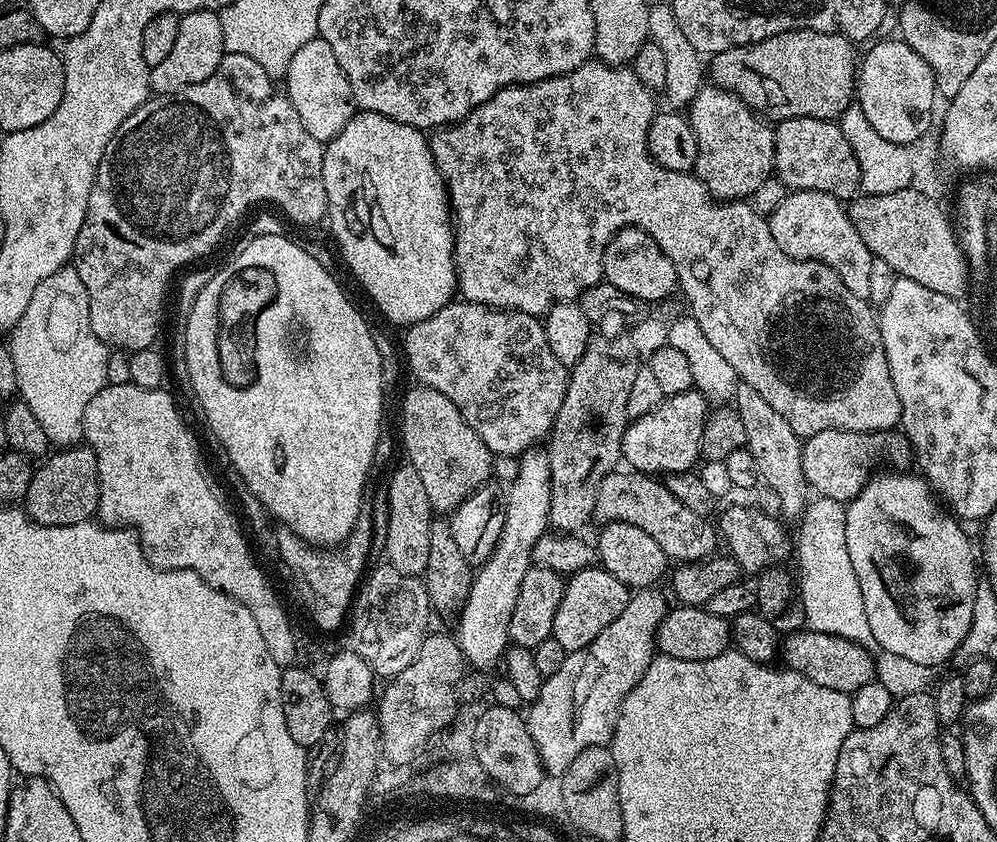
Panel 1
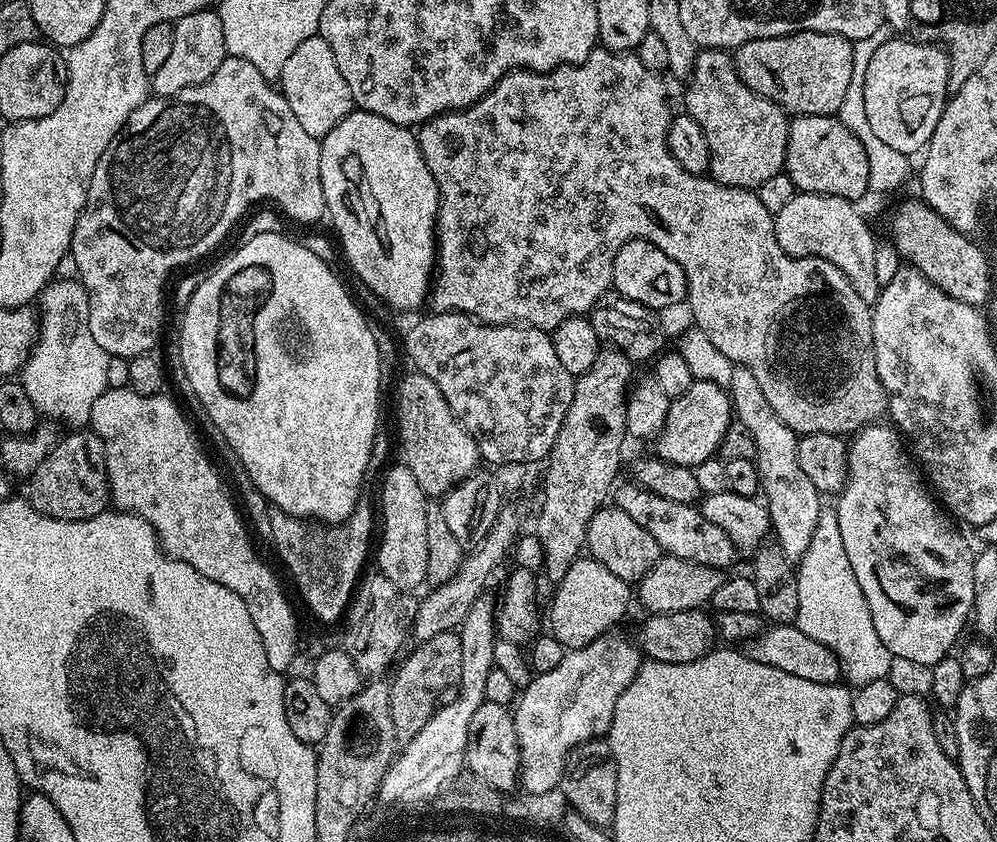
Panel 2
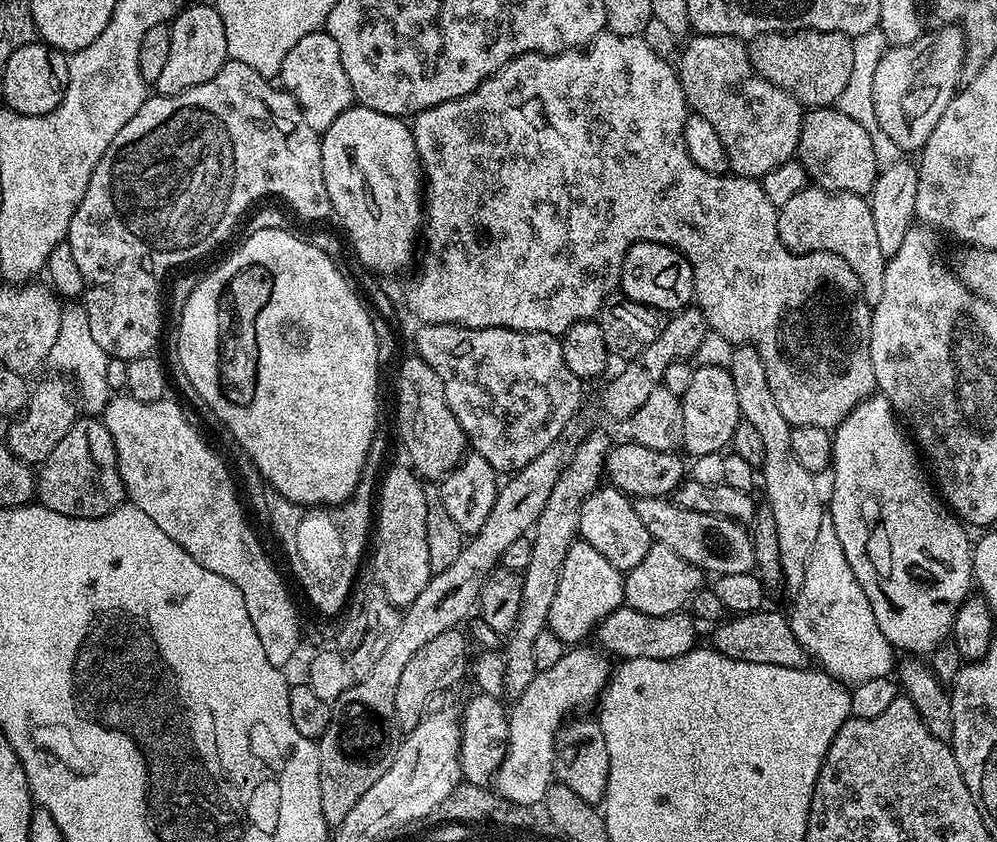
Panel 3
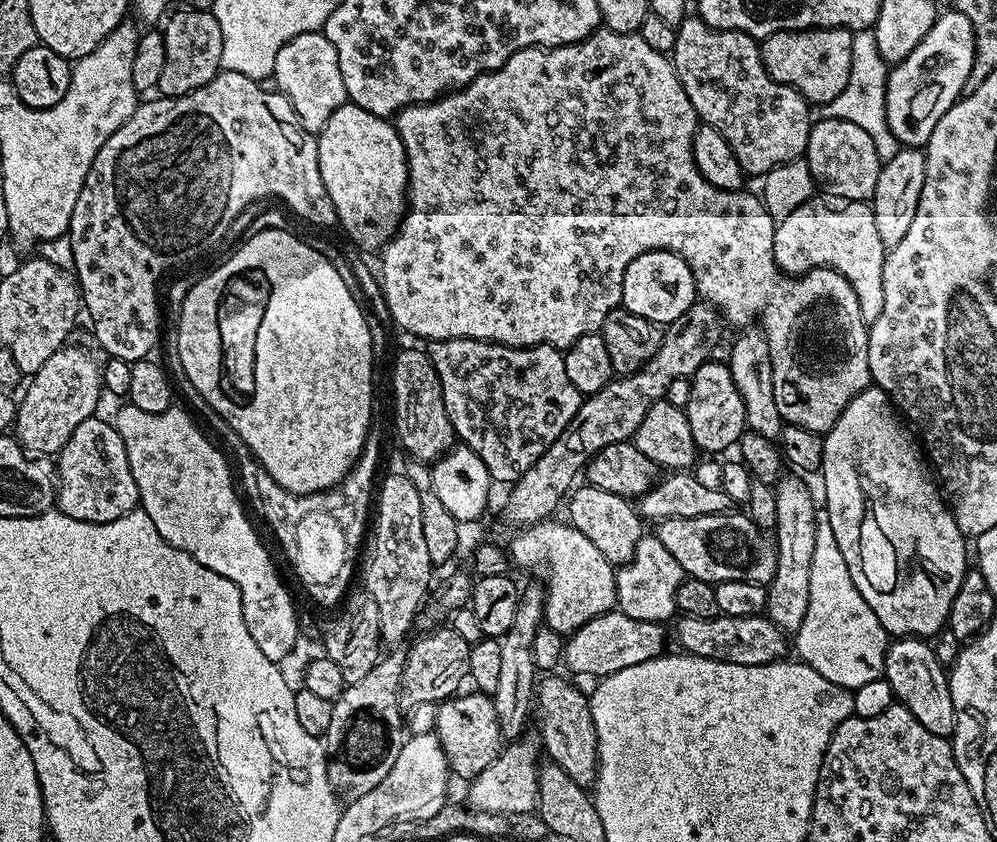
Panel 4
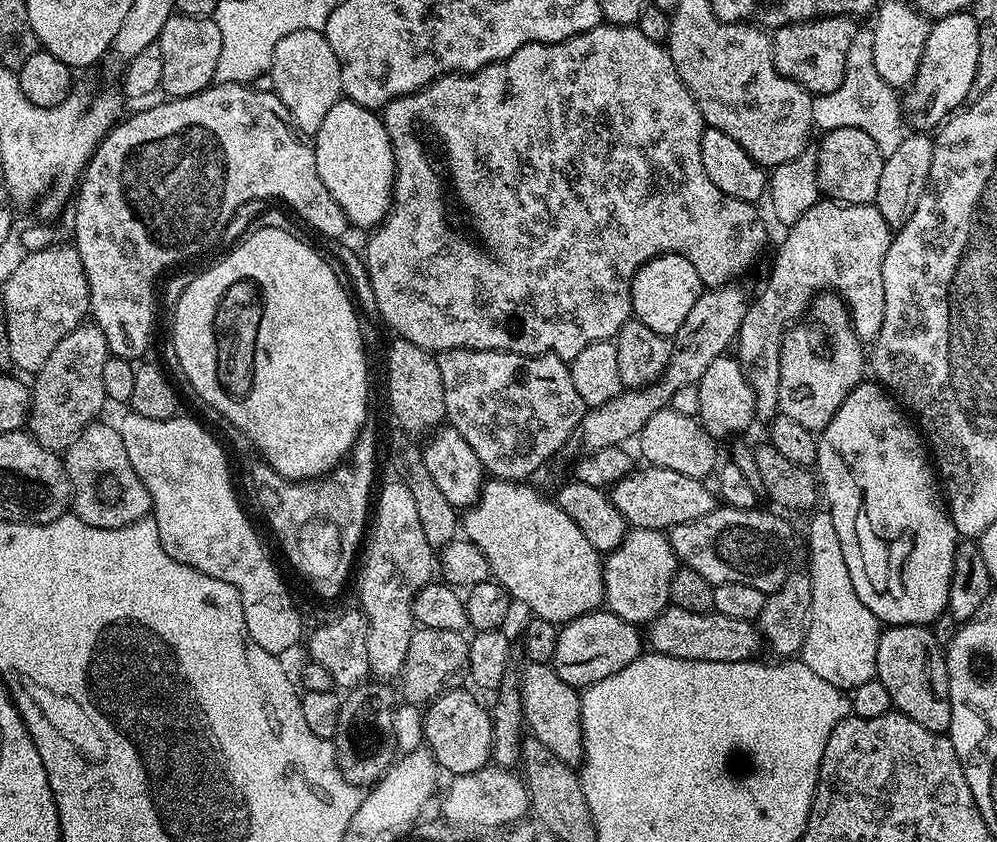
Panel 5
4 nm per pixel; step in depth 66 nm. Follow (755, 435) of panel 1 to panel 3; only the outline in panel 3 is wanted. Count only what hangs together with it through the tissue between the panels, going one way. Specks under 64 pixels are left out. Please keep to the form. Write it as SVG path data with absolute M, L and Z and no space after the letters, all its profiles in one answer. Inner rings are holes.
M737 347L731 353L730 371L734 378L734 394L738 394L743 423L754 426L754 430L758 430L758 438L762 438L763 499L774 512L784 575L783 587L787 590L789 588L792 594L798 594L802 590L802 584L806 582L806 566L810 566L810 554L814 554L814 542L818 542L818 530L826 514L826 504L823 499L820 501L817 477L810 470L806 470L806 466L802 466L798 458L794 458L794 450L790 450L793 425L788 424L786 418L782 418L782 410L778 410L778 405L774 402L774 394L770 394L766 368L762 366L762 360L758 358L755 348Z

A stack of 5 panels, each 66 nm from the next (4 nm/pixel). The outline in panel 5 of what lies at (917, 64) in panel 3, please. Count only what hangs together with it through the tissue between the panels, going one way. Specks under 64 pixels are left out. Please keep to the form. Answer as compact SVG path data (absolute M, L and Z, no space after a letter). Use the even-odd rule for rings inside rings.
M971 11L942 16L932 24L922 62L918 62L918 74L914 74L902 96L902 112L913 129L935 129L968 100L970 82L974 82L974 70L978 70L979 49L980 27Z

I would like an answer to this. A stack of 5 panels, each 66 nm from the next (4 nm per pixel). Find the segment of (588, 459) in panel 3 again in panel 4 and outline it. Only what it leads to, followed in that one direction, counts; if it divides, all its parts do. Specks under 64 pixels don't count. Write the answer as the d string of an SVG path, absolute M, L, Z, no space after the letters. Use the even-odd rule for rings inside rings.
M543 583L532 584L521 591L520 601L514 610L514 622L510 630L499 637L502 646L502 667L498 669L498 690L491 692L494 702L494 714L498 714L498 726L501 737L511 742L525 735L524 726L528 715L534 712L534 693L538 683L538 669L534 666L534 634L544 624L544 595L546 588Z

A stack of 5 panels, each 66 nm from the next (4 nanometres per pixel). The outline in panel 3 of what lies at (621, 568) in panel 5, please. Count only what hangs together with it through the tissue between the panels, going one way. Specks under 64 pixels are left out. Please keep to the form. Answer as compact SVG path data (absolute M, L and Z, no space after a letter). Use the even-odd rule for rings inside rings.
M653 542L646 558L642 558L642 562L624 576L624 604L642 614L654 614L655 616L674 614L681 611L691 601L692 595L705 587L705 584L705 573L701 572L698 566L678 558L678 554L674 554L674 550Z

